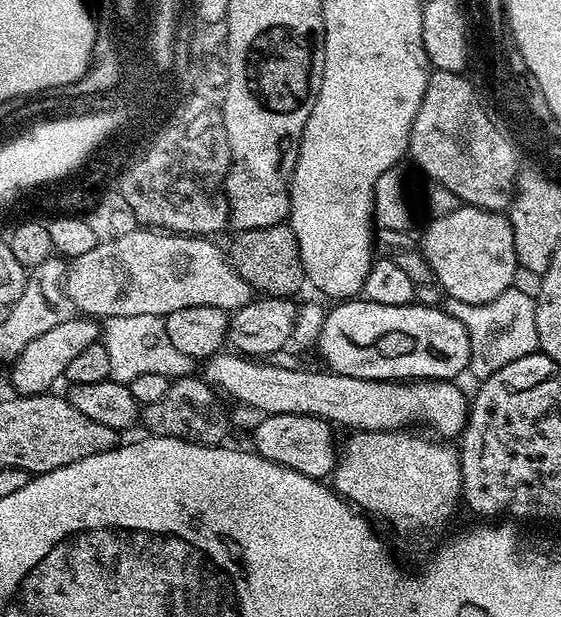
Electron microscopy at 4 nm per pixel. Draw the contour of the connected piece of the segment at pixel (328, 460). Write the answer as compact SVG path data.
M264 414L257 419L256 427L251 429L251 447L262 458L275 464L298 470L310 478L323 481L331 477L336 467L338 440L332 437L333 425L317 416L299 416L298 414Z

